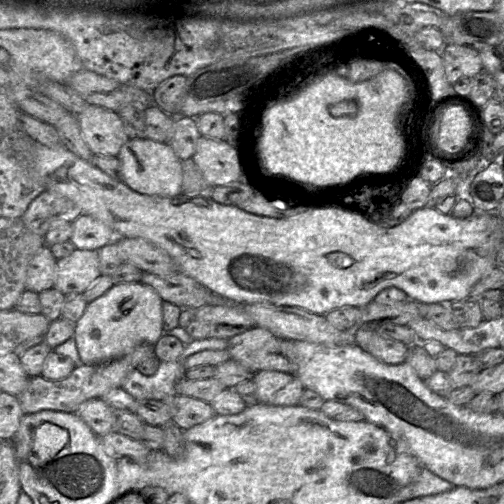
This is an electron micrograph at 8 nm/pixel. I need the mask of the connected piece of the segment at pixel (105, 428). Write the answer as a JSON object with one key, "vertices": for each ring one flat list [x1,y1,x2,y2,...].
{"vertices":[[101,398,84,401,75,413,96,435,116,432,116,412]]}

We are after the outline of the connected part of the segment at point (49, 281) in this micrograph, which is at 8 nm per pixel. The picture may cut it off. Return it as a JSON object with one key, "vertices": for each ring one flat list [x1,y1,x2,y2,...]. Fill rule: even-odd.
{"vertices":[[42,247,32,258,26,274,26,290,36,293,54,287,57,259,48,247]]}

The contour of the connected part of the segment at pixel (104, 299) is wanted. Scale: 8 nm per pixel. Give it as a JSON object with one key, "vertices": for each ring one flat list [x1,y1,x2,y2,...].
{"vertices":[[141,282,115,284,102,296,88,303,74,328,74,339,82,364,105,363,128,354,141,344,155,345,164,333,162,329,162,303,163,300,159,294]]}

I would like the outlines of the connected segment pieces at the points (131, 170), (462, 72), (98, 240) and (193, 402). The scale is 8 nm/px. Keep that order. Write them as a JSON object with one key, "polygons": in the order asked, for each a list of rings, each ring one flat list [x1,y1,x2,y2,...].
{"polygons":[[[132,138,121,147,117,158,120,162,120,180,132,190,161,197,175,197,183,193,182,160,168,143]],[[446,43,440,50,448,82,454,84,463,77,473,78,483,70,478,50,453,43]],[[87,214,78,216,72,222,72,228,70,242,77,249,97,251,119,239,112,228]],[[174,395,164,401,171,412,171,419,182,430,201,424,214,415,210,403,184,395]]]}

